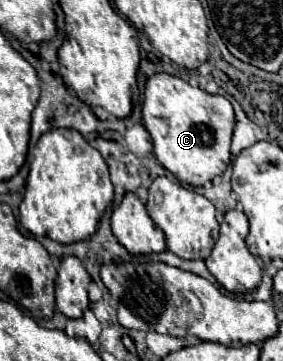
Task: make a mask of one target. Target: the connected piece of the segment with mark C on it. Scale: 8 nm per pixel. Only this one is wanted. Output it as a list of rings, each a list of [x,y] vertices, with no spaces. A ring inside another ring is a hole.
[[[154,74],[146,82],[142,118],[154,144],[154,156],[180,182],[202,186],[214,176],[224,174],[232,158],[230,140],[236,124],[234,108],[224,96],[212,96],[200,88],[192,88],[188,82],[170,74]]]

